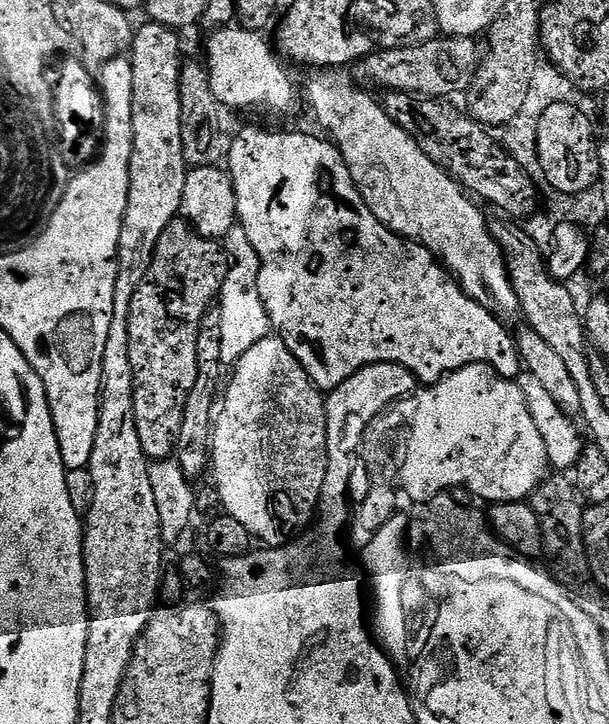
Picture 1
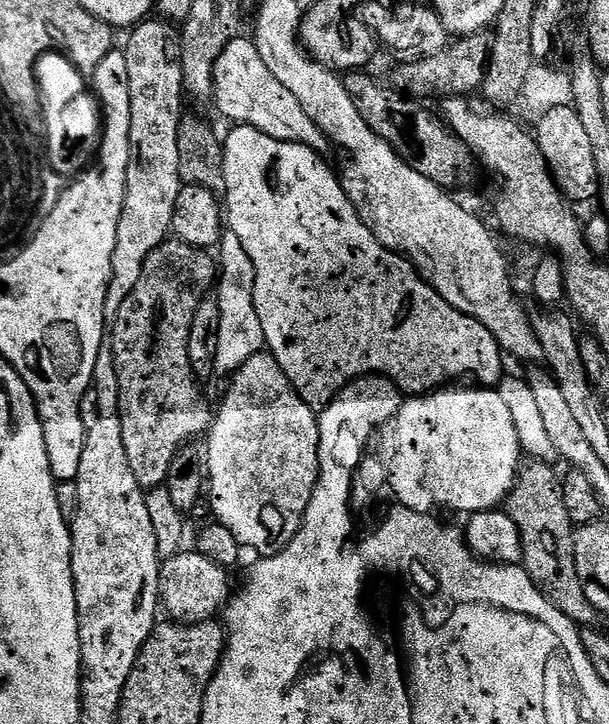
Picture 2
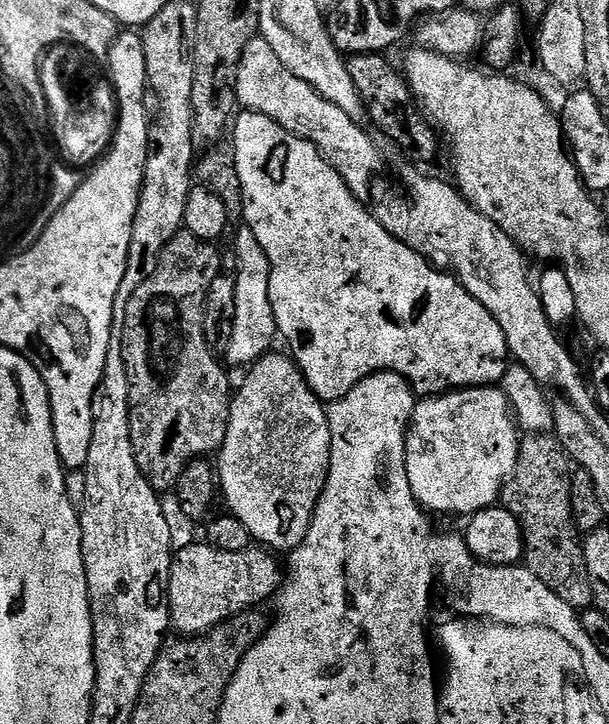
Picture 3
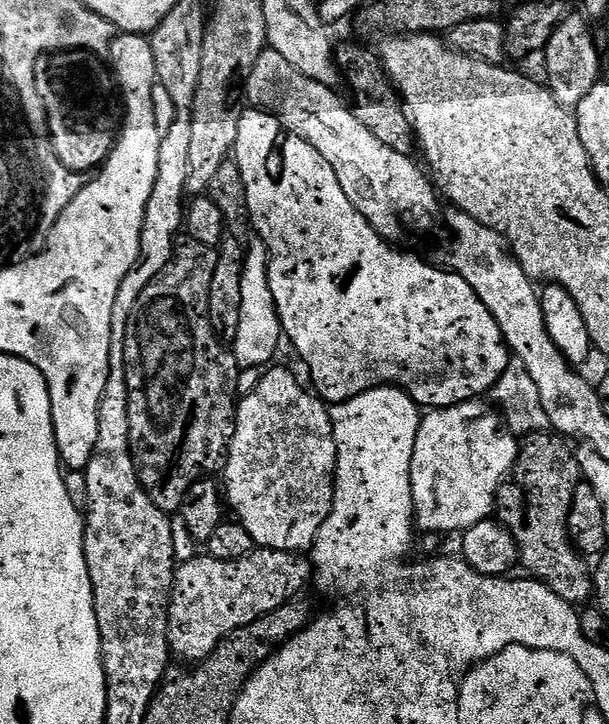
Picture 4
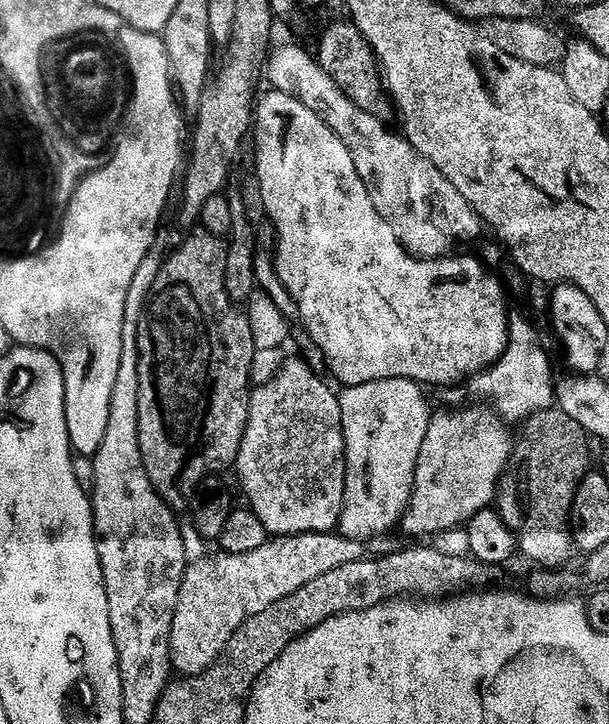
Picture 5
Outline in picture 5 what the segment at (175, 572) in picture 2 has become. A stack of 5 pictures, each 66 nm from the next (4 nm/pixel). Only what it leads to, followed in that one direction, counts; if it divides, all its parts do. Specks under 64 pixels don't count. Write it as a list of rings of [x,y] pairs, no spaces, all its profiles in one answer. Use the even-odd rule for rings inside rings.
[[[311,532],[301,536],[268,538],[264,545],[249,553],[217,554],[197,564],[189,563],[180,578],[176,608],[172,611],[172,629],[168,635],[171,667],[175,671],[177,668],[181,677],[201,676],[215,660],[224,655],[230,638],[246,621],[262,614],[262,610],[270,610],[270,606],[282,602],[282,598],[298,594],[298,590],[302,590],[302,586],[310,586],[314,578],[322,578],[330,574],[330,570],[338,570],[338,566],[346,566],[361,559],[359,548],[362,546],[357,540],[343,538],[332,532]]]

